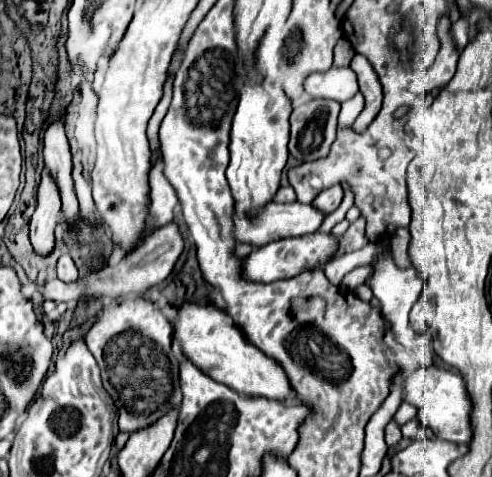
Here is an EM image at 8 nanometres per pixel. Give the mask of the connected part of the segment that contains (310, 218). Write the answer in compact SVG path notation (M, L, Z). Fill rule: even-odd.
M272 202L272 206L268 206L268 210L260 214L260 218L248 220L248 218L234 216L236 240L252 242L254 246L264 246L278 238L316 232L324 220L326 214L312 204Z

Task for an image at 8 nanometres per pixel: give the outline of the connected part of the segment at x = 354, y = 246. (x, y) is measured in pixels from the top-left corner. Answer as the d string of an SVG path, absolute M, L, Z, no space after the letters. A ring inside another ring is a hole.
M358 218L350 224L350 228L344 234L344 250L352 252L352 250L360 250L366 244L370 244L368 236L366 236L366 218Z

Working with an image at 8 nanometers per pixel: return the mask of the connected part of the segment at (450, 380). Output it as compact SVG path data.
M426 368L418 370L414 376L404 380L404 400L412 402L418 408L418 418L428 420L430 428L440 440L468 444L474 436L472 430L472 398L466 390L466 382L458 372L442 370L442 368Z

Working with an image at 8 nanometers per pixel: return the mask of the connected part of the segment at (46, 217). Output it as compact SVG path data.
M44 168L40 174L38 184L38 206L30 222L30 240L34 250L40 256L46 256L54 248L54 228L56 228L56 214L62 206L60 190L52 174Z

